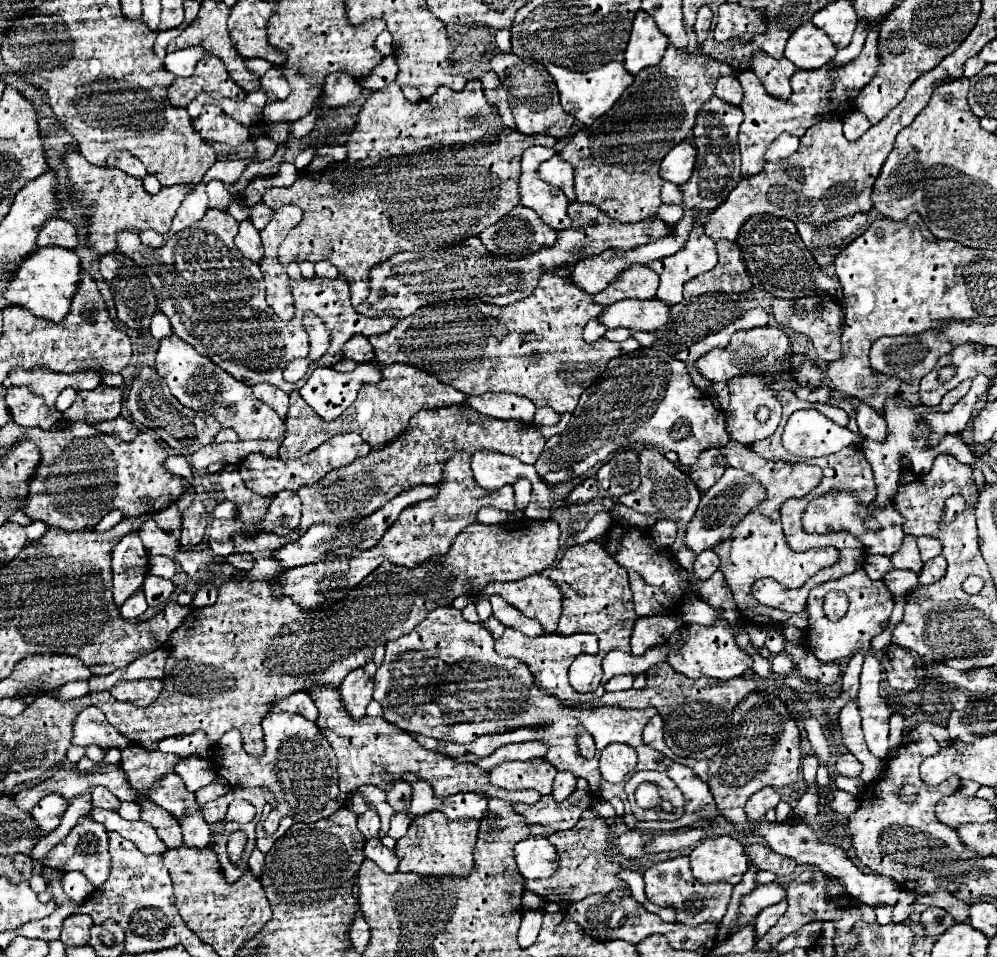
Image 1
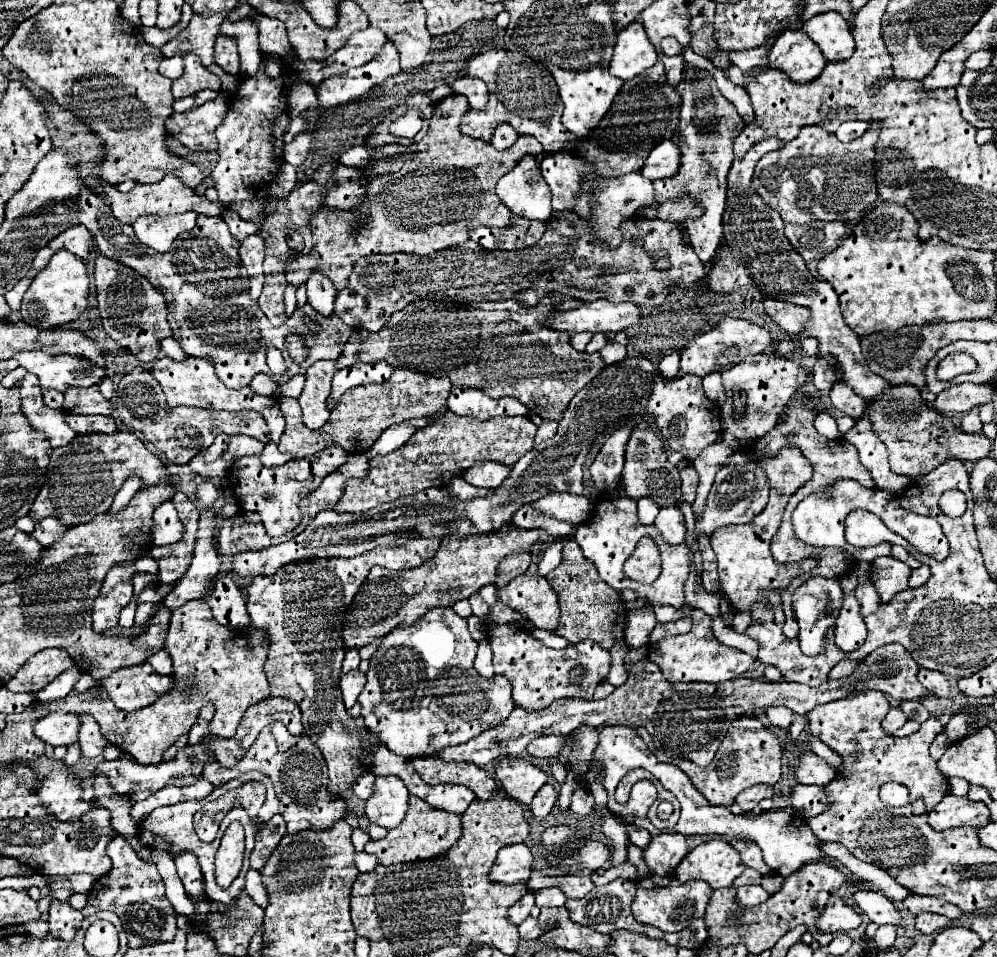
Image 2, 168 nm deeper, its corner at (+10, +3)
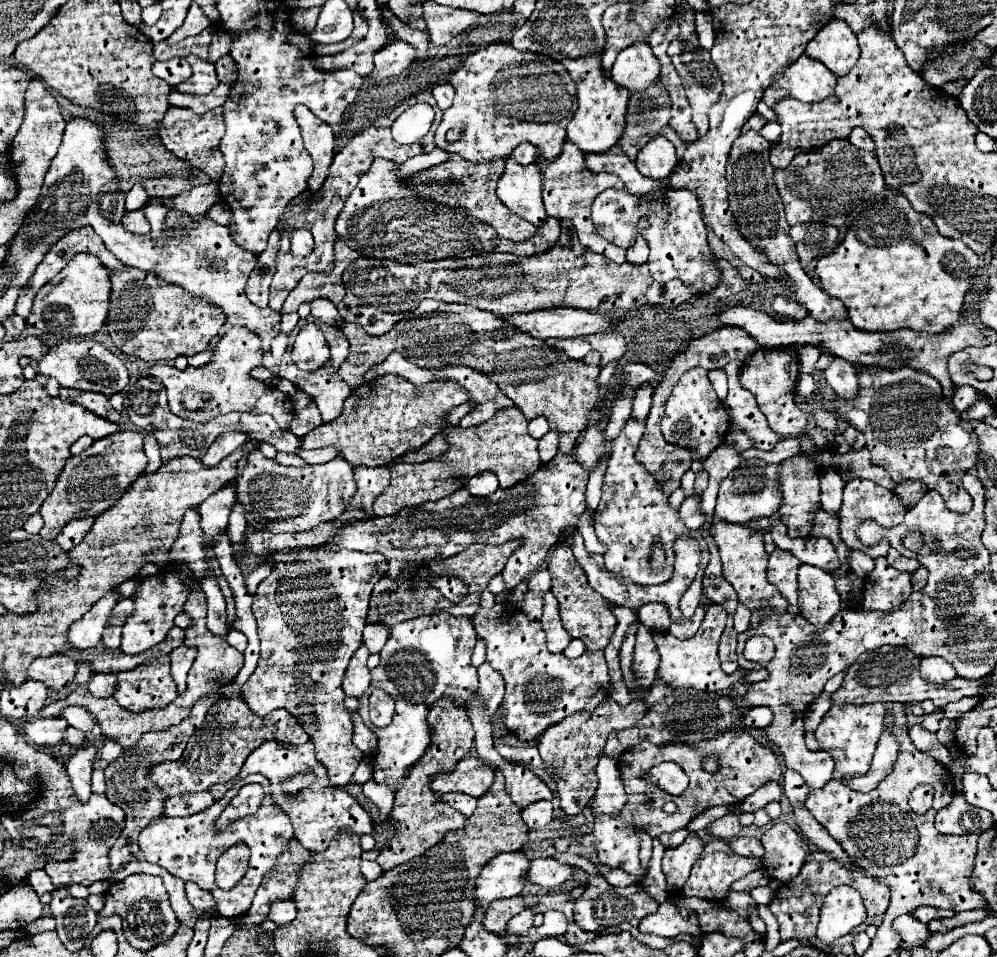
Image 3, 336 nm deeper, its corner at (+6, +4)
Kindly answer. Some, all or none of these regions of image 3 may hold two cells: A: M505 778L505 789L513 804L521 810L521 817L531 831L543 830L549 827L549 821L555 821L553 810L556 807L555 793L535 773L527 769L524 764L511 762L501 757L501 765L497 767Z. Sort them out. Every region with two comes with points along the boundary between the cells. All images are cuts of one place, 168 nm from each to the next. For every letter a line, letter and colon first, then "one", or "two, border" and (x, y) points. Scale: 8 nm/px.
A: two, border (554, 801), (551, 799), (536, 800), (521, 810)

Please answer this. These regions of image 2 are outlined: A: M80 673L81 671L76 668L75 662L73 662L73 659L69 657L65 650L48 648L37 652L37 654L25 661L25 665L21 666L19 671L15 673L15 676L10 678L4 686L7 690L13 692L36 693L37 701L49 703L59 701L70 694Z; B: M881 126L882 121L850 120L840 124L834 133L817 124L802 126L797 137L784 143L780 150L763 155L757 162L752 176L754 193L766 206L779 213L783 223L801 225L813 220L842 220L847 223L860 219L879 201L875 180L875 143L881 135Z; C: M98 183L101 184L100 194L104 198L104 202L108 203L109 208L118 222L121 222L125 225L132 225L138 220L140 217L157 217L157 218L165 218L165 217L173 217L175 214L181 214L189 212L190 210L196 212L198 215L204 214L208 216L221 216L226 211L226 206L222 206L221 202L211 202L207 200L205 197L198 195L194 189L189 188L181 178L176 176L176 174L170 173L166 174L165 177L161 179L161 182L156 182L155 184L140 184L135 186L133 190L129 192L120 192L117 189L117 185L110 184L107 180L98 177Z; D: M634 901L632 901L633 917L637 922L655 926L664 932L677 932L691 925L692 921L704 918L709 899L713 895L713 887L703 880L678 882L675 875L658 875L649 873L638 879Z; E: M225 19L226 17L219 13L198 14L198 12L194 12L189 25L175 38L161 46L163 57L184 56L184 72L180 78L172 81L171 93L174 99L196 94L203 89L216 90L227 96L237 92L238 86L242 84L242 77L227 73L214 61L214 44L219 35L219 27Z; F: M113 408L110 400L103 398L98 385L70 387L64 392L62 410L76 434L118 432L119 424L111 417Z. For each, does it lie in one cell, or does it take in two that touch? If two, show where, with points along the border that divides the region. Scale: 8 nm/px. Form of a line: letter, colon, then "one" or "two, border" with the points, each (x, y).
A: two, border (75, 667), (62, 671), (36, 693)
B: two, border (870, 122), (859, 137), (848, 142), (841, 141), (834, 133)
C: one
D: one
E: two, border (183, 55), (194, 53), (220, 79), (221, 91)
F: two, border (66, 414), (101, 414), (110, 416)

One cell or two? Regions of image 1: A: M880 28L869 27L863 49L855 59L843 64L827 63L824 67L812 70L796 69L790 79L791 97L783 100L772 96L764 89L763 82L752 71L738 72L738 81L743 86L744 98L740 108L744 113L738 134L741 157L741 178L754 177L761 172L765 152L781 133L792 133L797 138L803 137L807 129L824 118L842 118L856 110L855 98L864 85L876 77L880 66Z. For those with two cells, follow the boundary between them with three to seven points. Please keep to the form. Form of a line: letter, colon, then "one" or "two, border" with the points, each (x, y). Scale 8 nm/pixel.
A: one

